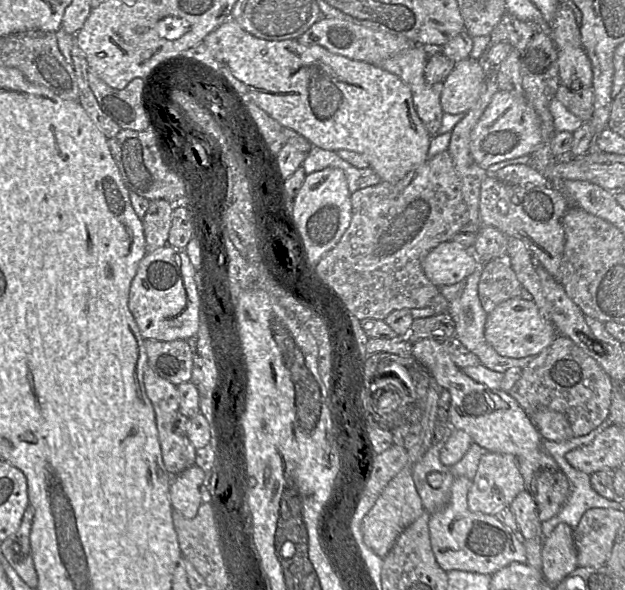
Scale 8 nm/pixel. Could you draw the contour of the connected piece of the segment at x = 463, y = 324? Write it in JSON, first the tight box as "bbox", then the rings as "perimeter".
{"bbox":[439,266,534,374],"perimeter":[[[478,266],[474,272],[465,279],[465,288],[459,298],[457,298],[456,294],[454,293],[455,291],[451,290],[451,287],[456,284],[439,288],[439,293],[441,293],[448,301],[447,312],[455,324],[454,336],[463,344],[465,348],[479,358],[480,364],[484,365],[490,370],[504,374],[512,367],[519,367],[523,369],[534,359],[534,356],[522,358],[509,358],[501,356],[485,339],[484,326],[488,313],[486,313],[483,309],[478,296],[477,289],[480,276],[481,266]]]}

